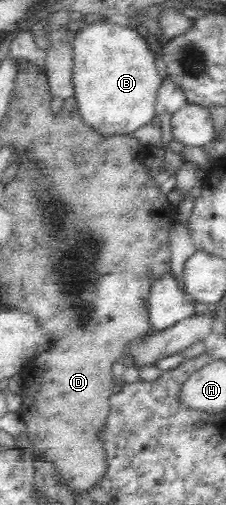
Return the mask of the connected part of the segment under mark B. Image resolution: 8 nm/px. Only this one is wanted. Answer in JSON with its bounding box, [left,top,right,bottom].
[73,20,161,137]

